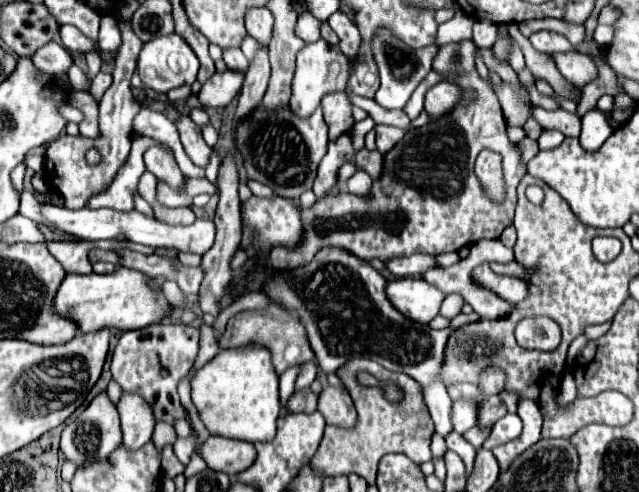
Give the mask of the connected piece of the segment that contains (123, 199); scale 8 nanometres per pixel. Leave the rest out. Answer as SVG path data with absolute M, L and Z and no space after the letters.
M145 136L137 137L133 141L127 165L123 169L119 169L119 177L115 177L115 181L107 189L107 193L95 195L93 209L95 207L111 207L111 209L117 209L117 211L130 211L134 208L133 195L137 191L139 177L145 171L143 154L151 145L161 145L163 149L171 151L167 145L163 145L159 141L153 141L153 139Z

